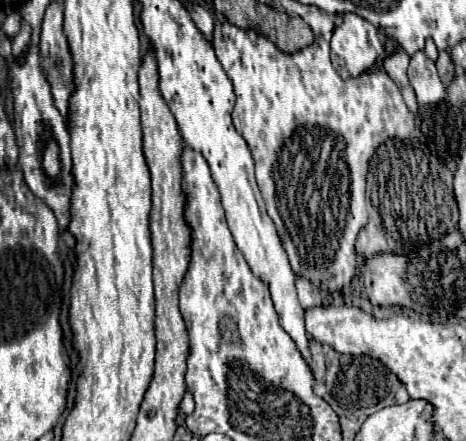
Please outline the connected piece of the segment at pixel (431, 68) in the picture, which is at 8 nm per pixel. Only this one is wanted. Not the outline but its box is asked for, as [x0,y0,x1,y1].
[409,51,445,105]

